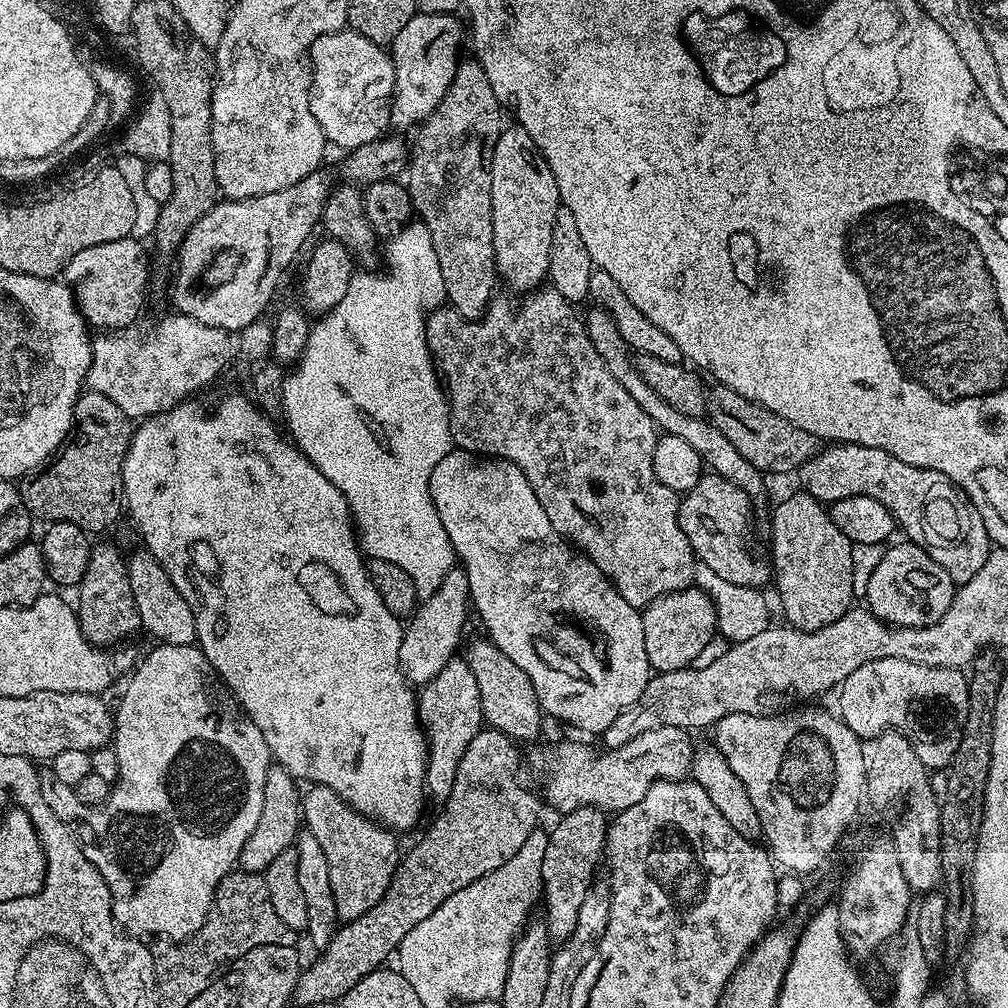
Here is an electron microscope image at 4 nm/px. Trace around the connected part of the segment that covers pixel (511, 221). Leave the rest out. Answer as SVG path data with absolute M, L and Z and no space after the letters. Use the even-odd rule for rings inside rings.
M519 126L505 127L500 133L492 155L492 225L494 226L494 254L499 279L509 284L516 294L531 292L545 283L550 266L550 242L554 234L554 218L562 206L558 194L558 182L546 162L546 158L534 146L534 138Z

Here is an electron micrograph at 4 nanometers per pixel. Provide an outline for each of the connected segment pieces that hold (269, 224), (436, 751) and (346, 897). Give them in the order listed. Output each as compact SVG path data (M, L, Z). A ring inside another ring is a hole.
M320 170L311 172L302 182L294 182L294 186L286 186L286 190L274 190L274 194L247 196L244 200L221 199L205 216L198 218L174 256L176 277L172 280L172 304L176 308L173 309L181 316L189 316L229 334L239 334L244 327L261 319L284 271L295 262L300 251L305 251L304 239L324 219L330 183L322 173Z
M453 658L434 674L430 683L419 689L416 701L416 715L420 718L420 726L424 739L428 742L428 765L424 775L424 787L427 795L442 802L450 794L454 786L454 778L458 774L458 762L462 762L462 754L466 754L466 746L485 727L484 715L482 714L482 698L478 698L478 682L474 682L474 673L470 671L467 659Z
M321 784L309 787L303 793L302 820L306 830L318 838L318 846L326 850L337 917L347 922L366 914L366 910L373 908L386 894L396 872L402 856L401 849L396 849L397 837L361 812L355 812L337 792Z

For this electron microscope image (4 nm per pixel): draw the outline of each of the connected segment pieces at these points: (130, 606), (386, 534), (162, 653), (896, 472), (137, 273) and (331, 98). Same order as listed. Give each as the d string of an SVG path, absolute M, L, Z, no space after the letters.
M92 544L90 562L86 566L86 574L80 579L74 607L76 615L80 617L80 629L84 637L97 646L116 646L119 640L132 636L141 631L138 618L138 606L134 606L134 590L130 590L130 574L128 573L128 561L125 553L120 553L116 544Z
M409 222L395 233L387 241L388 244L388 276L384 272L360 272L353 275L350 287L346 290L346 298L338 302L330 311L323 313L320 320L311 325L306 342L306 350L301 354L299 360L294 365L296 372L289 371L284 377L284 407L283 418L288 419L287 431L291 439L299 448L302 455L310 458L334 486L346 498L348 508L352 511L352 523L358 533L358 544L365 557L373 560L385 560L394 562L401 570L406 570L410 574L410 579L414 581L417 601L430 598L438 586L442 586L442 578L457 563L456 551L452 548L450 538L438 518L438 510L428 493L428 483L430 474L434 474L434 466L446 458L446 454L453 451L452 435L450 434L450 418L448 417L448 398L445 389L442 387L441 377L435 363L430 362L428 343L424 337L424 322L426 319L426 307L424 299L427 296L444 296L444 283L442 282L442 270L438 266L438 254L434 254L434 242L430 242L430 230L426 230L423 222Z
M163 642L157 643L155 646L157 648L150 649L145 654L144 661L141 664L139 661L131 675L127 677L127 680L129 679L128 685L125 686L124 693L120 696L120 705L115 705L114 708L114 747L120 772L112 784L108 803L91 808L78 802L73 785L60 781L58 774L54 774L50 770L40 772L40 789L42 790L42 798L46 798L46 806L50 806L50 810L54 810L54 814L58 814L61 822L76 837L82 854L86 854L86 858L90 858L90 862L94 862L98 874L102 874L102 878L110 890L112 916L117 925L132 938L169 936L166 937L169 941L179 942L194 935L200 929L202 922L208 917L209 910L212 909L212 899L216 893L216 887L222 882L226 873L237 867L250 834L254 834L254 830L262 818L266 778L270 771L270 753L266 746L266 738L262 738L262 730L258 730L258 726L254 726L254 722L244 715L244 710L240 707L236 697L232 695L228 685L220 679L214 666L210 666L206 654L200 647L196 644L165 644Z
M837 444L825 447L816 453L814 458L810 458L798 469L800 476L799 487L805 492L809 492L813 498L831 506L834 501L851 496L869 496L874 498L874 502L882 502L886 510L896 519L897 525L902 529L911 543L918 545L938 566L950 574L953 585L959 586L970 582L978 570L986 562L990 551L990 541L988 531L984 525L984 520L978 514L978 510L968 501L968 495L960 491L946 474L938 470L926 470L918 466L910 466L890 454L886 450L878 450L870 446L858 446L857 444Z
M127 236L121 240L115 240L114 242L102 242L102 246L89 246L87 250L78 250L78 254L74 254L74 258L70 258L70 262L64 267L62 280L63 283L71 287L76 297L76 304L80 307L80 312L84 315L85 320L88 321L93 329L119 330L122 328L129 328L132 324L137 323L137 321L141 319L140 311L144 308L144 287L148 284L148 256L144 253L143 246L132 236Z
M351 30L328 32L312 44L310 71L310 110L318 118L329 145L351 150L385 135L386 105L394 90L394 66L391 55L381 45Z

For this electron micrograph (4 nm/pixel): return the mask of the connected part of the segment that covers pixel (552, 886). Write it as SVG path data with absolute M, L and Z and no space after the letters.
M582 806L578 810L570 810L559 817L553 828L548 832L548 841L546 842L546 854L542 858L540 867L540 883L542 885L542 904L544 900L544 916L542 923L548 927L548 938L552 942L561 942L570 938L574 931L574 926L578 921L578 910L581 909L582 902L592 891L594 881L592 875L596 872L596 867L601 867L602 857L606 852L608 843L609 817L601 809Z

